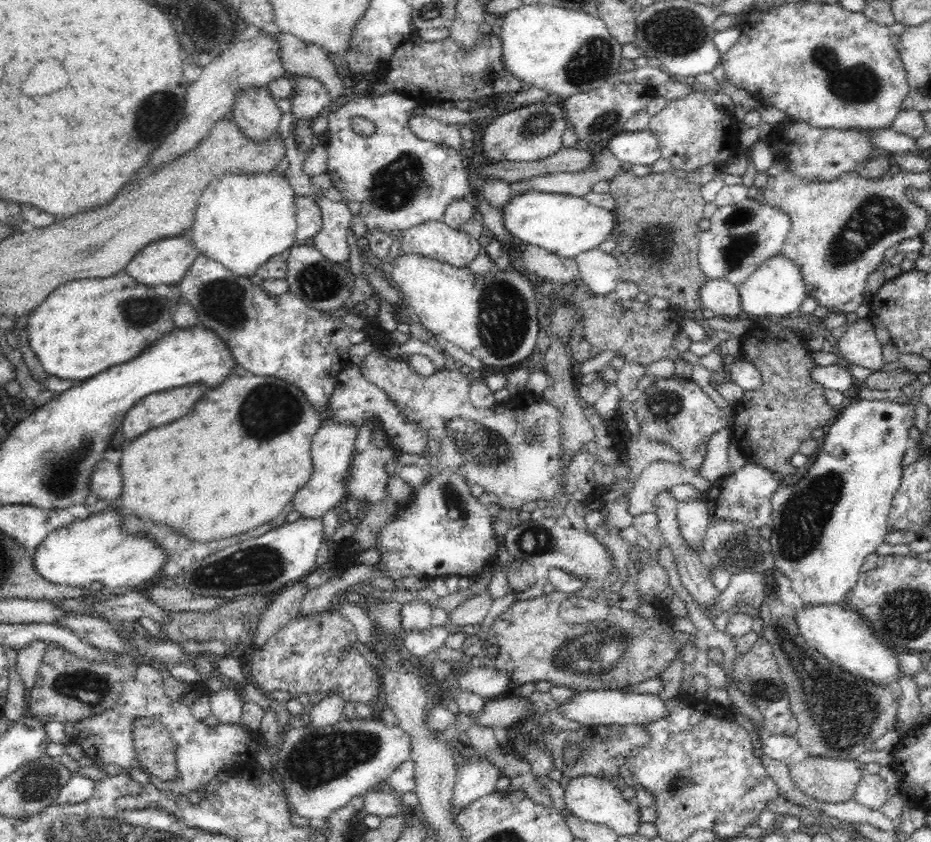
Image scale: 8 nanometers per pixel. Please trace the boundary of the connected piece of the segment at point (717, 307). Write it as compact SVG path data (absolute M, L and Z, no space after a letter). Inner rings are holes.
M726 279L707 280L698 291L699 306L712 310L714 316L731 316L736 318L740 314L741 300L739 287Z

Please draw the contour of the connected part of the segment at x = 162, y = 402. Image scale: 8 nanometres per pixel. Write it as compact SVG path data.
M192 384L144 396L124 414L120 430L125 440L134 440L152 428L182 418L206 390L204 384Z

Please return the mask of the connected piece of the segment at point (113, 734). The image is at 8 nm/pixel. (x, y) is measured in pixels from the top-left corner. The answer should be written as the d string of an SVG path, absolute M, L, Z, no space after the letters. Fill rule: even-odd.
M138 663L135 672L127 678L116 708L76 721L70 742L80 744L84 756L92 759L94 763L116 765L124 769L140 767L135 742L132 741L132 723L138 717L150 717L160 721L169 730L176 744L176 769L179 779L164 781L160 777L149 775L150 782L164 792L188 795L189 792L199 790L203 793L204 787L218 772L227 771L236 763L240 763L243 759L242 754L250 754L248 750L253 731L239 722L218 723L212 728L208 727L205 721L198 720L192 714L191 707L166 695L158 669L141 663Z

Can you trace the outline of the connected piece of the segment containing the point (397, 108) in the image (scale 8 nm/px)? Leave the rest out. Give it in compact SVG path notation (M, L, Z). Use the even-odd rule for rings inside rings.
M392 92L387 95L371 95L368 93L354 94L343 107L332 111L325 118L330 139L327 140L327 170L332 186L337 188L343 200L353 200L360 204L360 218L362 231L376 232L376 230L406 230L428 220L443 220L444 210L450 202L466 198L473 190L468 183L468 172L464 169L464 162L459 152L428 141L422 141L413 135L409 127L411 111L422 101L402 92ZM352 118L366 118L376 125L376 132L372 136L356 134L350 125Z

